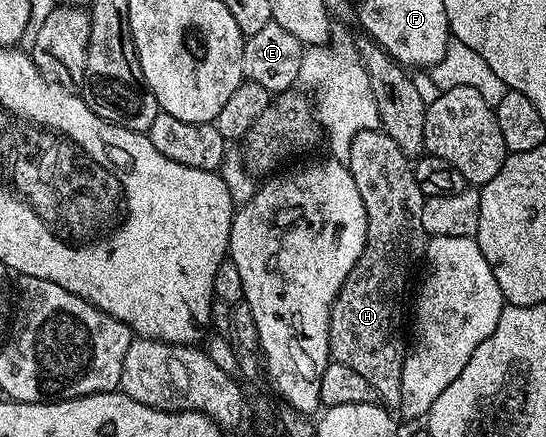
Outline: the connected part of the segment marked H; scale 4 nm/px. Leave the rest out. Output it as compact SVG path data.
M381 129L356 133L351 143L351 155L348 166L352 173L352 181L356 181L356 190L360 193L360 201L364 201L366 240L364 241L364 249L356 261L356 265L352 265L352 273L348 273L344 285L340 285L340 293L336 293L336 301L330 310L330 320L328 321L330 359L340 365L348 365L348 369L356 369L356 373L360 373L360 377L364 377L364 381L368 381L368 385L372 385L372 389L376 389L379 400L381 400L387 408L394 409L400 404L400 377L404 369L404 357L408 350L407 340L405 338L402 340L402 298L405 297L406 286L410 283L410 270L413 269L414 262L416 262L417 259L419 262L419 260L425 256L428 242L428 236L424 229L424 221L420 221L420 213L424 209L424 196L420 185L416 185L411 156L404 154L400 149L400 145L396 145L396 141L392 141L392 137L388 137L385 131Z

